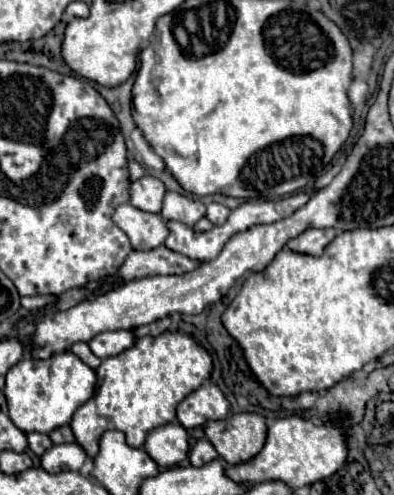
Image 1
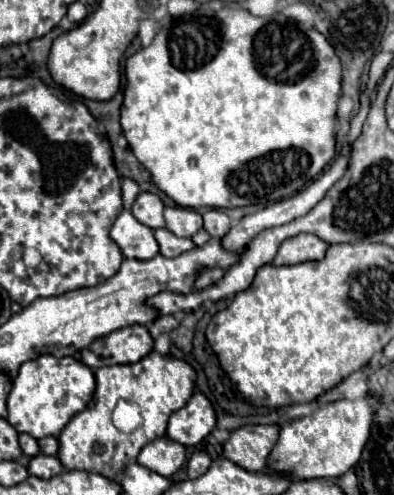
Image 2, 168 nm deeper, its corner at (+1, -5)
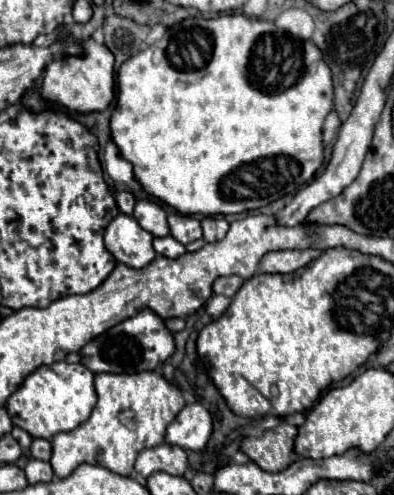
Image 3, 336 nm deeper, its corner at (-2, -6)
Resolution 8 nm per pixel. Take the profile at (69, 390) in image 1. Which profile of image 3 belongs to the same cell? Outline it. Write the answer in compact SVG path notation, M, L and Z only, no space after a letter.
M66 360L34 370L22 386L8 398L6 410L12 414L14 426L26 430L34 438L50 440L58 432L70 432L82 424L96 404L94 374L84 364L70 364Z

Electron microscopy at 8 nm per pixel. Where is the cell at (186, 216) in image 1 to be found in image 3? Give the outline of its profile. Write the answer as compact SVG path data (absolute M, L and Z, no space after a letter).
M170 214L168 216L168 224L170 224L170 234L182 242L188 244L196 238L202 238L202 226L200 220L194 216L186 216L186 214Z

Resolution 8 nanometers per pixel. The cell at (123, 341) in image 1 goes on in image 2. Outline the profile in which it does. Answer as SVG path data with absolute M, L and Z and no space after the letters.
M127 325L109 335L93 341L81 349L81 359L87 367L99 369L105 365L127 365L137 363L153 351L153 337L145 325Z

